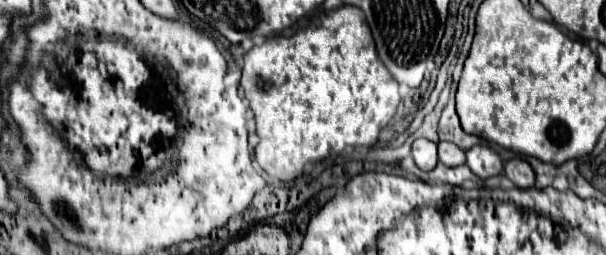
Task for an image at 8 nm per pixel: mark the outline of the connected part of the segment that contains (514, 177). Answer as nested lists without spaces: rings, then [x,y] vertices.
[[[518,157],[504,163],[504,177],[508,177],[520,189],[534,187],[534,171],[532,171],[532,167],[526,161],[518,159]]]

